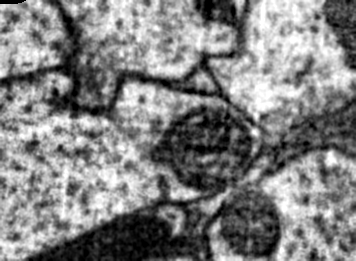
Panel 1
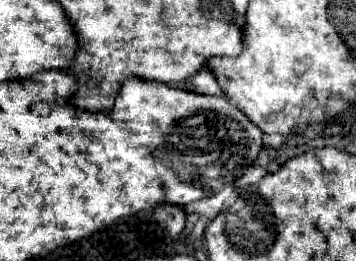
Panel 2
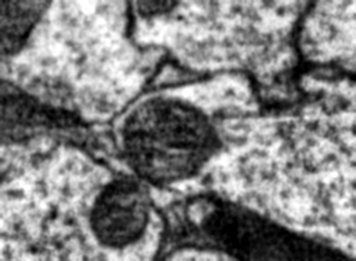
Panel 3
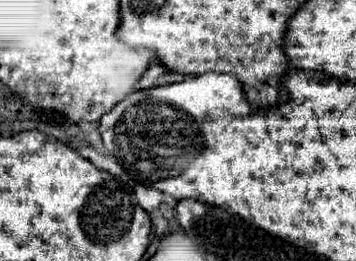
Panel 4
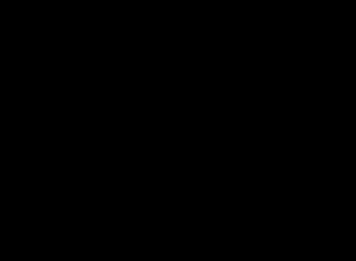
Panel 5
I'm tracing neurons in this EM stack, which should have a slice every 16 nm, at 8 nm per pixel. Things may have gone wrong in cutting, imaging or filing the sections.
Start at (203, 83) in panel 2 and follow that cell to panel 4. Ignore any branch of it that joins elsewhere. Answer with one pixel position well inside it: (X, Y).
(152, 77)

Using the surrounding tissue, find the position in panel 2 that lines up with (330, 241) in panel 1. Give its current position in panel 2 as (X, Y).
(330, 241)

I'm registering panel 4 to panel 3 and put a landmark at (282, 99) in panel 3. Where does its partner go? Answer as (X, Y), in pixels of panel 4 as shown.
(271, 101)

